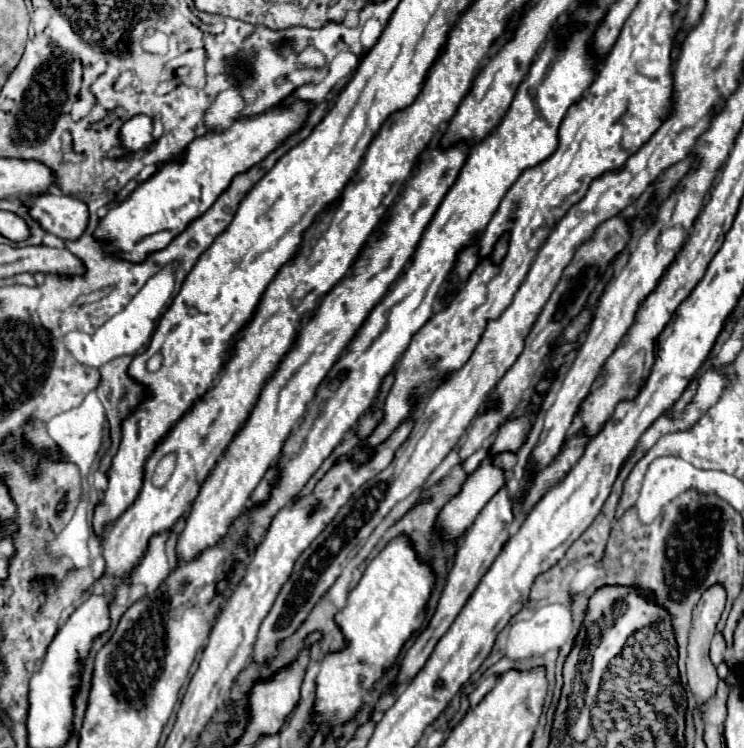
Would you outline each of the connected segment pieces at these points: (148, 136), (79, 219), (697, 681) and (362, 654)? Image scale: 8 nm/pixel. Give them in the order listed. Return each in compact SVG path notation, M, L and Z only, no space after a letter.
M134 116L128 122L124 122L120 130L122 146L126 146L132 152L144 152L150 148L152 142L152 120L148 116Z
M42 194L38 198L28 198L32 218L36 218L42 228L66 240L78 240L88 226L88 206L66 194Z
M712 584L702 594L702 598L694 610L694 618L692 618L692 630L690 630L690 642L688 642L688 660L686 660L686 682L688 682L688 688L698 696L700 704L706 704L706 700L716 692L716 684L720 680L716 666L712 664L712 660L708 656L708 650L710 650L712 636L716 634L716 624L720 620L724 604L726 604L726 588L722 584Z
M406 536L394 538L368 564L362 580L350 592L346 606L336 614L336 624L348 640L348 648L326 654L320 664L314 704L318 714L314 722L318 726L326 726L326 722L332 720L328 726L328 730L332 730L356 714L356 710L362 706L362 696L368 694L384 672L394 666L404 642L416 630L416 618L424 616L432 586L434 574L430 566L416 560L412 542Z

